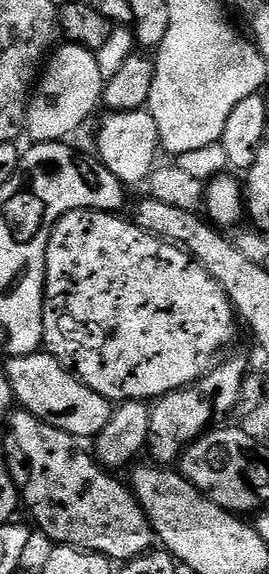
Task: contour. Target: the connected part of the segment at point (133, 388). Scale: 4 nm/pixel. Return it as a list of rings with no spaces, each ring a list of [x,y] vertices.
[[[75,209],[70,211],[52,228],[48,240],[46,259],[42,262],[44,270],[44,344],[43,348],[57,357],[61,365],[67,365],[86,387],[98,391],[105,399],[113,403],[126,401],[151,402],[165,397],[176,389],[185,389],[203,377],[213,364],[212,353],[224,349],[236,337],[238,314],[222,287],[199,265],[189,253],[179,245],[161,241],[158,237],[138,235],[138,230],[131,220],[115,213],[101,213],[99,209]]]

